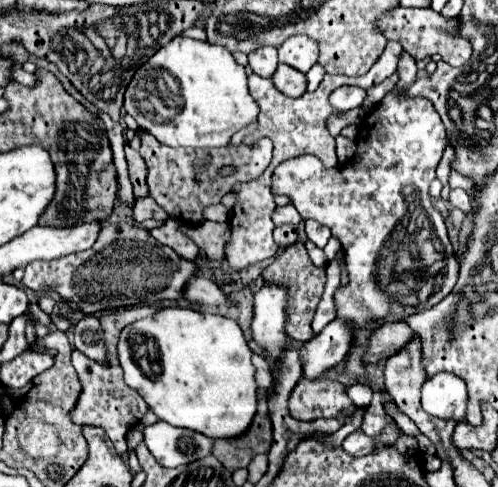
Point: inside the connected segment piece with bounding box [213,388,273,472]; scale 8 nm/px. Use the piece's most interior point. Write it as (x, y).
(236, 453)

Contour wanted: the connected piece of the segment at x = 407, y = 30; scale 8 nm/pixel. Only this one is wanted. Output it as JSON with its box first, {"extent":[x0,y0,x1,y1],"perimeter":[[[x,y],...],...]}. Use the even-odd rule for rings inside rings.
{"extent":[375,6,471,66],"perimeter":[[[397,6],[383,14],[383,18],[377,18],[375,28],[387,38],[395,40],[403,46],[405,52],[409,52],[415,60],[423,60],[433,54],[441,54],[441,58],[451,66],[465,66],[465,62],[471,58],[471,44],[457,36],[455,30],[459,30],[459,20],[443,18],[441,14],[433,12],[431,8],[403,8]]]}

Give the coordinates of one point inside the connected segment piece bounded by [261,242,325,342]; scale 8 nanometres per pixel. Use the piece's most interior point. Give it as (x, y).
(294, 269)

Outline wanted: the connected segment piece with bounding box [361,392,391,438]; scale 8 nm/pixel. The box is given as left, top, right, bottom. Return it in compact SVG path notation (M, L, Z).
M373 392L373 400L369 404L369 408L365 410L365 416L363 416L363 424L361 424L361 430L375 438L383 426L387 426L391 422L389 414L385 412L383 404L381 404L381 398L383 398L383 392Z

